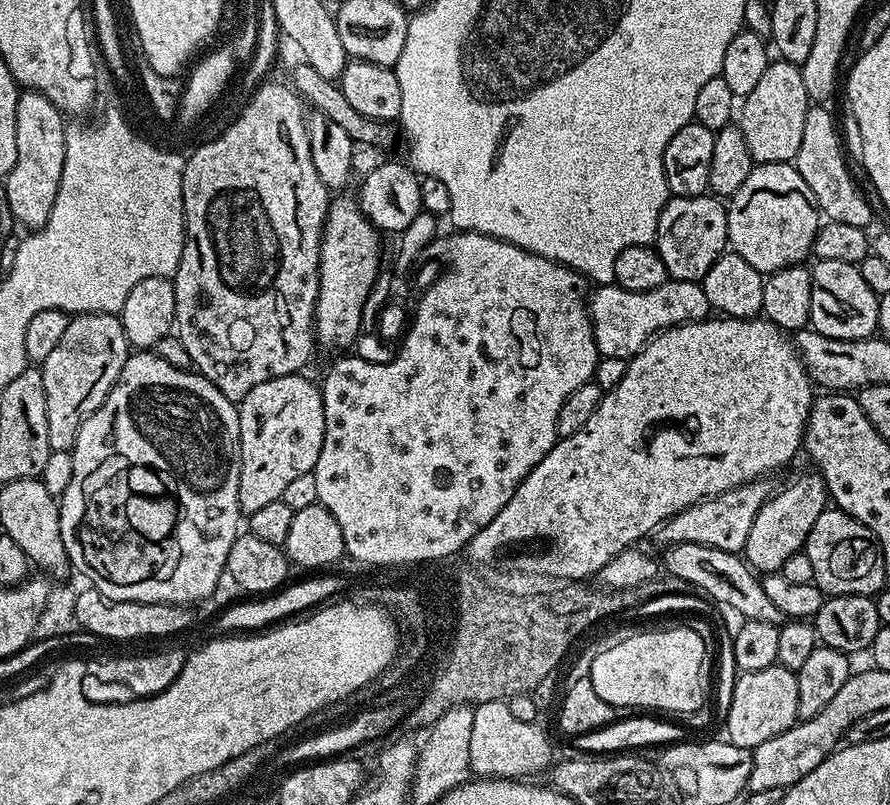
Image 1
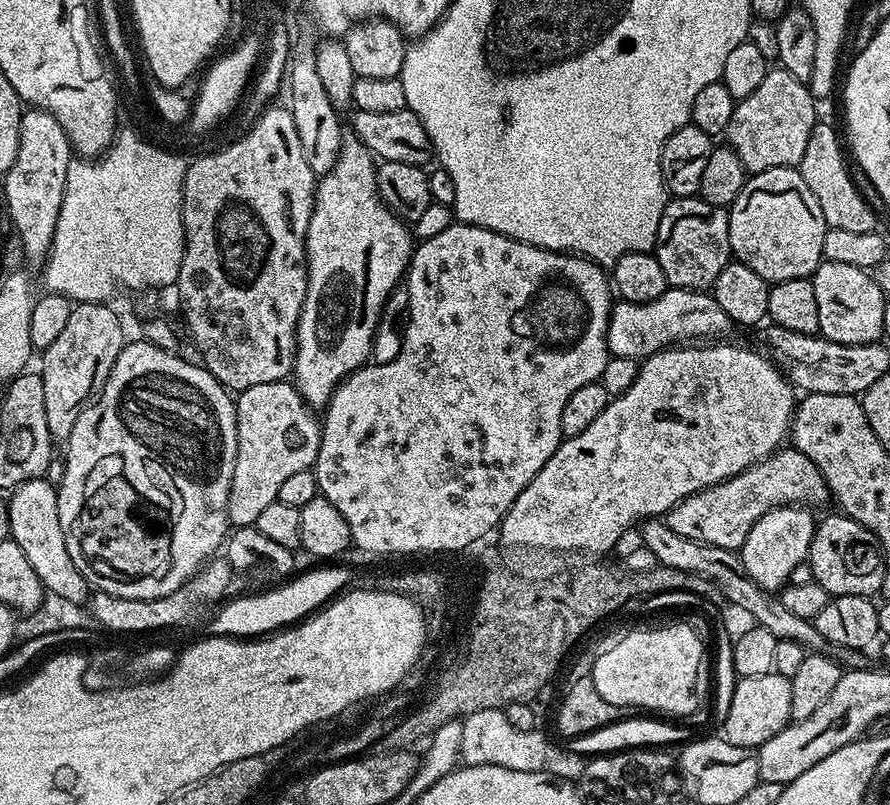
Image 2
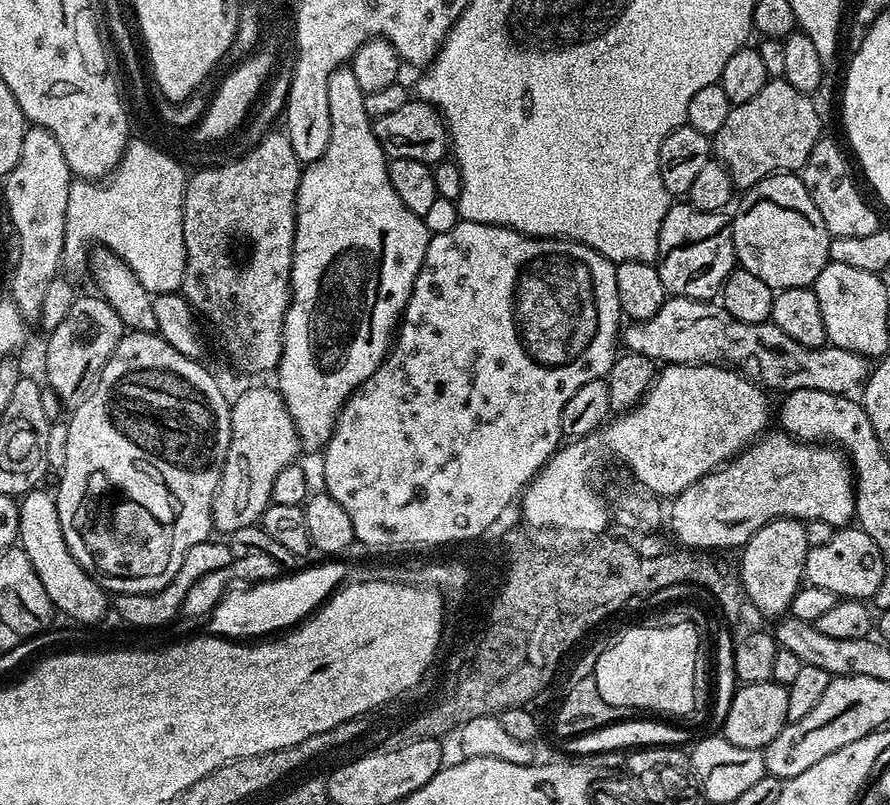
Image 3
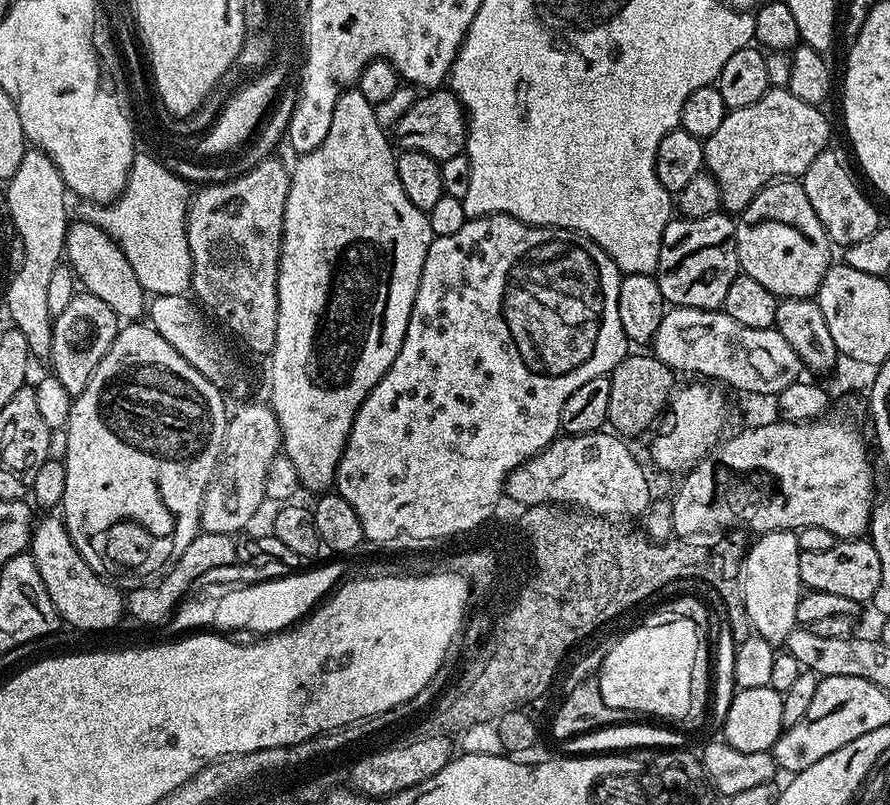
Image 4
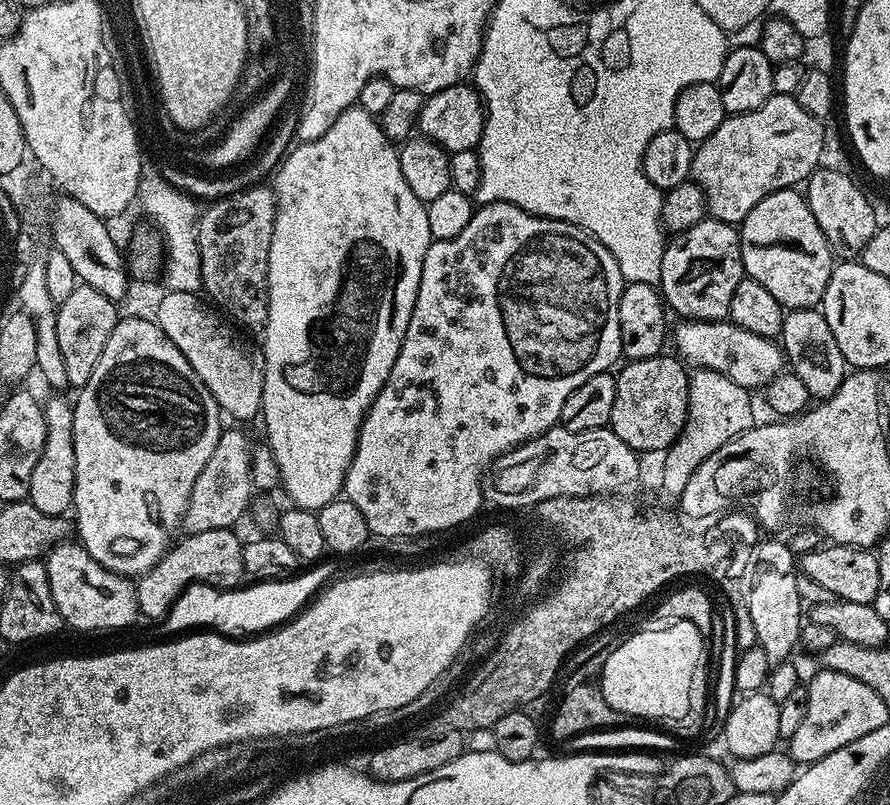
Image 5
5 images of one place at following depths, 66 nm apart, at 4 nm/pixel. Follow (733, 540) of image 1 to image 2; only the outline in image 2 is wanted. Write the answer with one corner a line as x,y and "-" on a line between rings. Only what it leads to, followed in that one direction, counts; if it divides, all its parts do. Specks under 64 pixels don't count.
781,446
764,460
751,464
729,480
688,496
666,513
666,522
670,530
674,530
674,534
682,534
682,538
723,545
732,542
728,540
743,541
750,528
767,511
780,505
813,506
829,503
829,500
828,483
824,481
818,466
797,448

